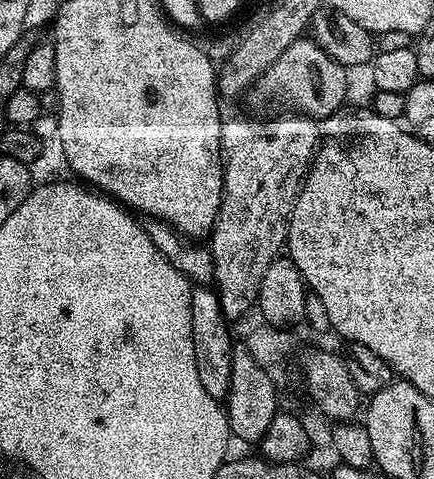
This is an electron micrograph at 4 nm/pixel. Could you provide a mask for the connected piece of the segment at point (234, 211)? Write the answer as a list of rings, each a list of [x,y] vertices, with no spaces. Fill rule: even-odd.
[[[306,115],[291,116],[295,117],[271,117],[268,121],[258,121],[255,117],[235,117],[232,121],[231,118],[224,120],[221,127],[219,151],[223,163],[223,198],[215,226],[209,234],[209,248],[215,272],[213,288],[219,295],[221,311],[229,319],[241,318],[256,308],[265,271],[284,252],[295,196],[321,144],[320,126],[312,118]]]

